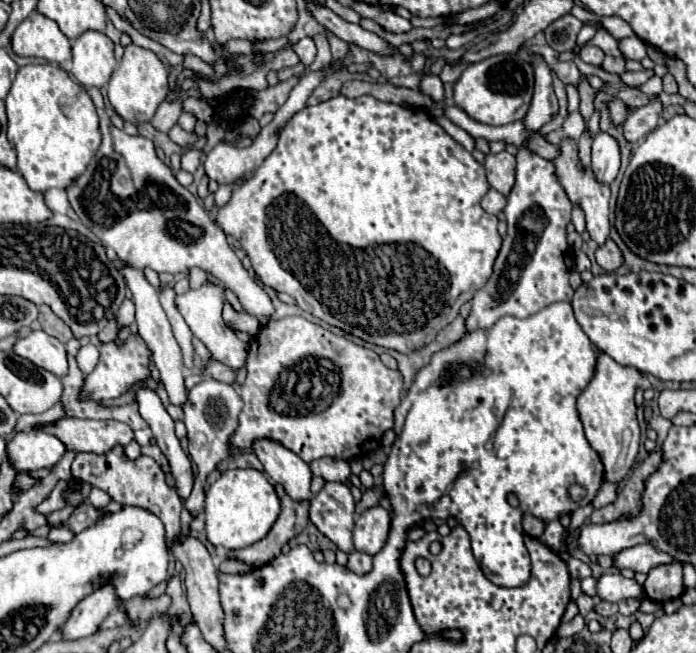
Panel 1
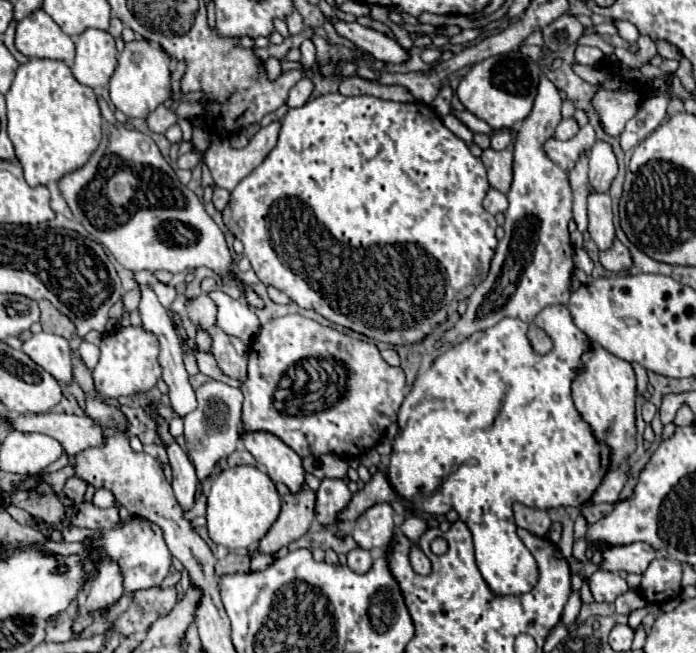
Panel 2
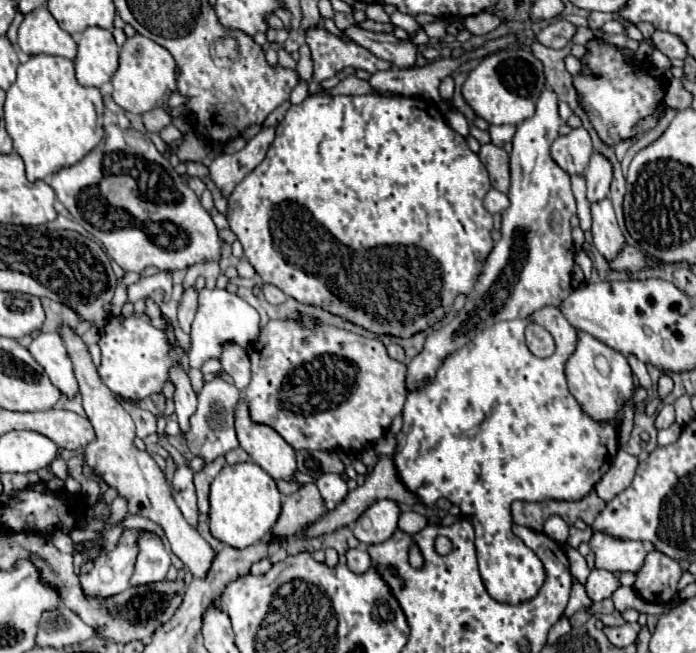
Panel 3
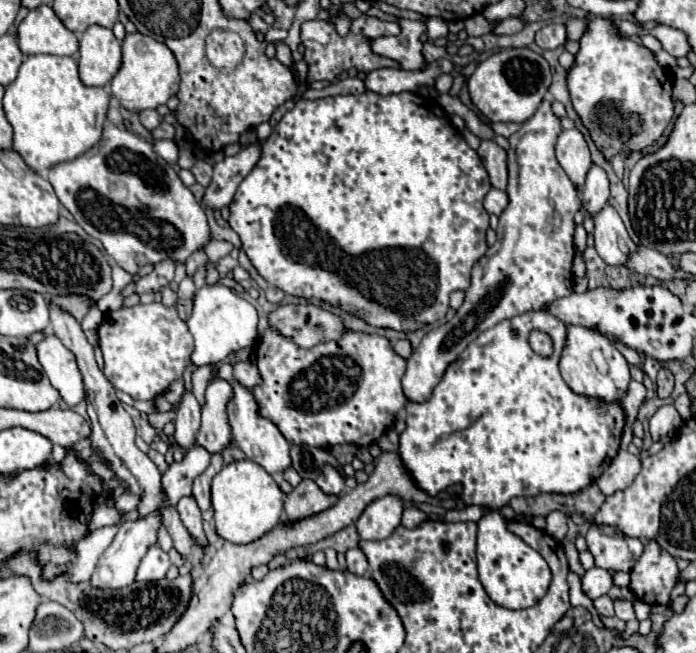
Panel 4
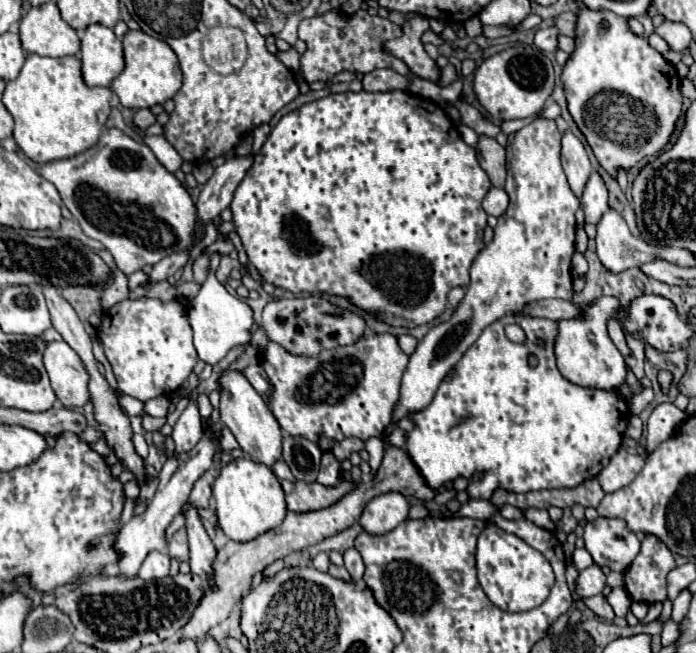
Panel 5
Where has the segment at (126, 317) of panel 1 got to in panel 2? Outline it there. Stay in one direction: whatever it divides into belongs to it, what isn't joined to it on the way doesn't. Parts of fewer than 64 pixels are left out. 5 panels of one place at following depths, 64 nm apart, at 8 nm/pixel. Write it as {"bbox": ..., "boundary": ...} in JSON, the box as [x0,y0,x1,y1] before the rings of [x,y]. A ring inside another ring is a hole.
{"bbox":[124,288,140,312],"boundary":[[[132,288],[132,290],[128,290],[128,292],[124,294],[124,310],[128,310],[128,312],[136,310],[138,302],[140,302],[140,290]]]}

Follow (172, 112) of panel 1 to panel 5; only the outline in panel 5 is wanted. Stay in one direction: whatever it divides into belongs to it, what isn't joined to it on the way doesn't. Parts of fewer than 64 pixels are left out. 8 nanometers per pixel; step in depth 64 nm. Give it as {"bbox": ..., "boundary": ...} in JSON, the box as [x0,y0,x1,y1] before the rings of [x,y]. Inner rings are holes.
{"bbox":[132,110,156,130],"boundary":[[[136,110],[132,116],[132,126],[138,130],[146,130],[154,122],[156,122],[156,116],[150,110]]]}

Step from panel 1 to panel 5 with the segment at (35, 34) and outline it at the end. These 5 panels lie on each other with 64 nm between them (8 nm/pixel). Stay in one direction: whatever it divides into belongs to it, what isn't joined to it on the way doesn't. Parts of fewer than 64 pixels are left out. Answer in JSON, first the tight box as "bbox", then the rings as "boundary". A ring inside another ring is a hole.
{"bbox":[20,2,80,56],"boundary":[[[54,2],[32,6],[20,20],[20,40],[26,52],[40,56],[70,56],[80,52],[80,38],[70,28]]]}

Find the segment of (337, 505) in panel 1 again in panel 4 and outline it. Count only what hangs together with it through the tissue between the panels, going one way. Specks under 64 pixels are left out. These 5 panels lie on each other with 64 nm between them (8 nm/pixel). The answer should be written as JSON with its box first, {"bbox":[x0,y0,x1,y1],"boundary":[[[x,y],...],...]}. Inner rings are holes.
{"bbox":[316,466,344,494],"boundary":[[[324,466],[322,474],[316,478],[316,484],[326,492],[326,494],[342,494],[344,490],[344,478],[340,470],[334,466]]]}

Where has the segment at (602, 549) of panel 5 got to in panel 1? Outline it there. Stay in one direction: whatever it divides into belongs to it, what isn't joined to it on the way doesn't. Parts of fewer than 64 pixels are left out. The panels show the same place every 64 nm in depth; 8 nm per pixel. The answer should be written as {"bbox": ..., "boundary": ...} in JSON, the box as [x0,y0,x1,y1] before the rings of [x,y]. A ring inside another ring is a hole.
{"bbox":[614,544,672,572],"boundary":[[[648,544],[632,546],[614,556],[614,568],[618,568],[618,570],[628,568],[632,572],[648,572],[650,568],[654,568],[658,564],[668,564],[668,562],[672,562],[672,558],[666,552],[660,552]]]}

